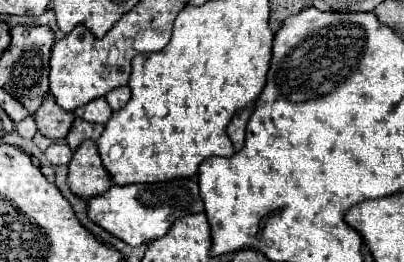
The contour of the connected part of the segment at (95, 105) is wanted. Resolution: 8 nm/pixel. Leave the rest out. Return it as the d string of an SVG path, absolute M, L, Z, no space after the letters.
M95 98L93 102L75 110L77 118L87 120L87 122L101 122L101 124L105 124L111 118L111 114L113 114L113 110L105 98Z

